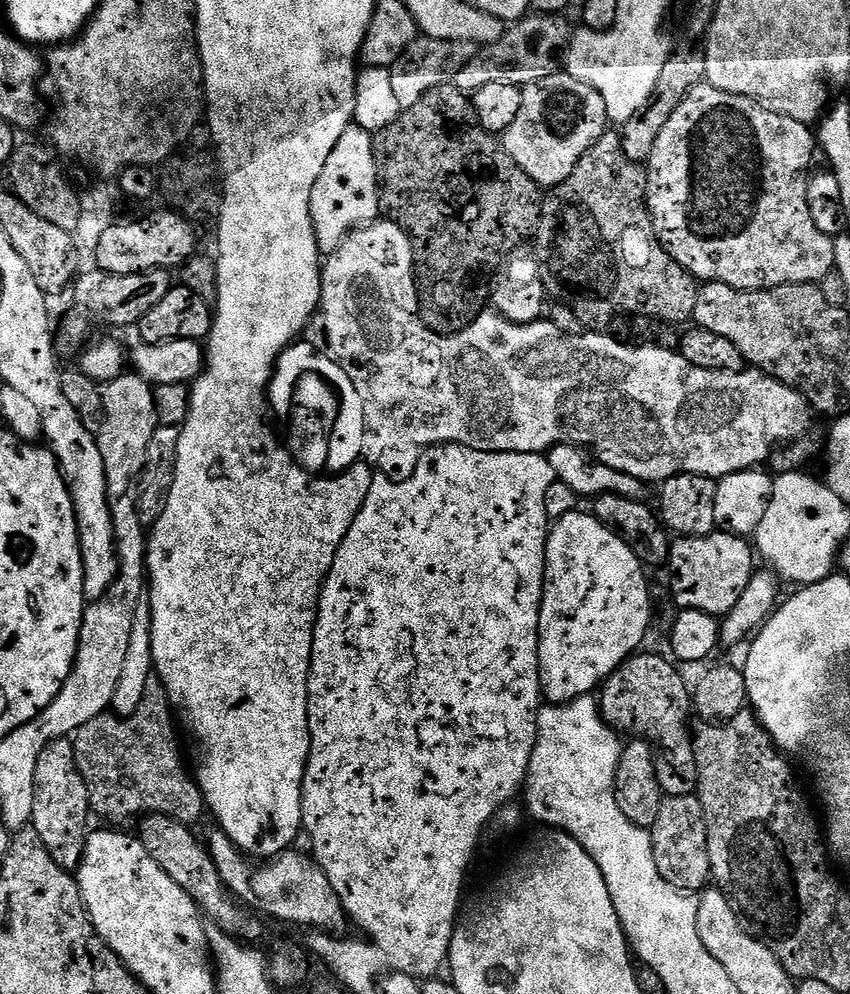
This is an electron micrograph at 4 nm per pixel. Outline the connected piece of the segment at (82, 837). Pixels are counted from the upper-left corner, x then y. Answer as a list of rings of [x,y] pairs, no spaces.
[[[71,739],[55,740],[38,754],[38,766],[34,769],[34,814],[30,827],[42,838],[50,858],[67,872],[75,873],[84,857],[90,825],[90,805],[86,782],[78,768]]]

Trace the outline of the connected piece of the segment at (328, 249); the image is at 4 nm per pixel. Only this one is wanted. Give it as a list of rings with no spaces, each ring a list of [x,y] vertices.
[[[354,122],[338,138],[338,146],[326,158],[314,190],[310,190],[310,218],[314,222],[314,234],[321,253],[330,254],[342,246],[342,242],[354,229],[381,215],[380,179],[376,173],[376,159],[372,149],[373,133],[359,128]]]

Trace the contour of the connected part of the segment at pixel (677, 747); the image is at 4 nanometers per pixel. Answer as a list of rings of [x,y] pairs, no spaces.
[[[643,652],[629,656],[624,665],[614,670],[614,674],[604,681],[598,692],[600,714],[617,733],[629,732],[629,737],[646,740],[652,745],[655,749],[658,782],[664,796],[691,796],[700,787],[700,771],[692,745],[693,729],[690,724],[688,728],[688,719],[694,716],[690,684],[684,681],[683,674],[679,672],[681,669],[667,655],[655,656],[652,652]]]

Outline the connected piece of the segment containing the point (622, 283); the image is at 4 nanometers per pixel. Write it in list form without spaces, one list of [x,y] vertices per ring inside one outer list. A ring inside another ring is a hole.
[[[609,130],[605,132],[601,140],[594,146],[590,146],[588,153],[578,162],[578,166],[574,166],[574,174],[570,174],[570,178],[566,178],[566,182],[562,182],[556,188],[551,189],[543,197],[543,201],[540,227],[536,230],[534,245],[536,244],[537,250],[535,249],[535,251],[538,253],[540,261],[540,276],[544,280],[544,291],[549,297],[557,296],[576,315],[577,322],[582,326],[581,329],[604,330],[611,325],[615,316],[623,316],[633,312],[665,320],[666,323],[673,326],[681,326],[680,324],[684,323],[687,325],[692,320],[694,302],[698,302],[698,294],[700,293],[698,281],[682,266],[678,266],[678,262],[674,262],[674,258],[670,258],[670,254],[657,240],[656,233],[652,230],[652,219],[648,213],[648,173],[641,165],[636,164],[630,158],[626,158],[626,154],[622,150],[619,131]]]

